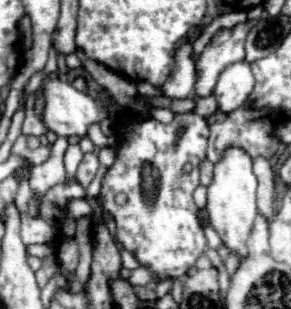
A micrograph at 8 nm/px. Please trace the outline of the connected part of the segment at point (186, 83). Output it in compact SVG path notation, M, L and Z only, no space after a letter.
M185 42L175 50L175 66L171 70L169 80L161 86L163 94L169 98L189 98L195 92L195 84L199 78L197 70L199 56L195 56L193 44Z

